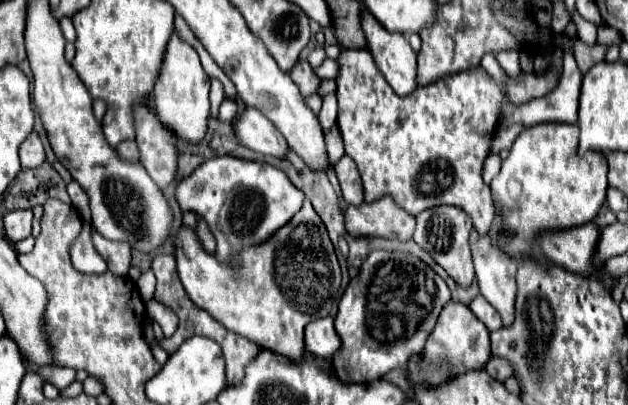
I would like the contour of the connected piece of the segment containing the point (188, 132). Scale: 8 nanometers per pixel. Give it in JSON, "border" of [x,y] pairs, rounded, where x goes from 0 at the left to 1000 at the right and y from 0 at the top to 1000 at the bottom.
{"border":[[[282,86],[269,96],[253,200],[247,210],[247,284],[282,343],[314,358],[323,348],[333,304],[333,215],[336,195],[323,175],[314,126]]]}

